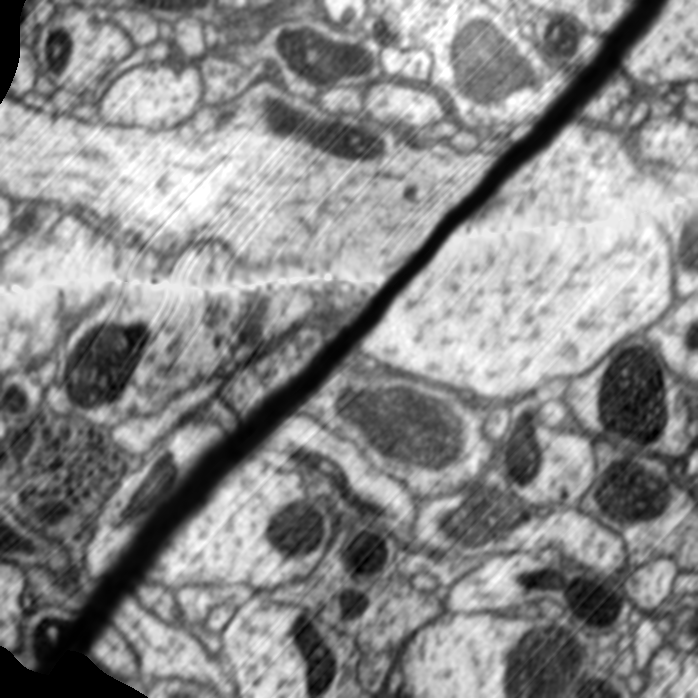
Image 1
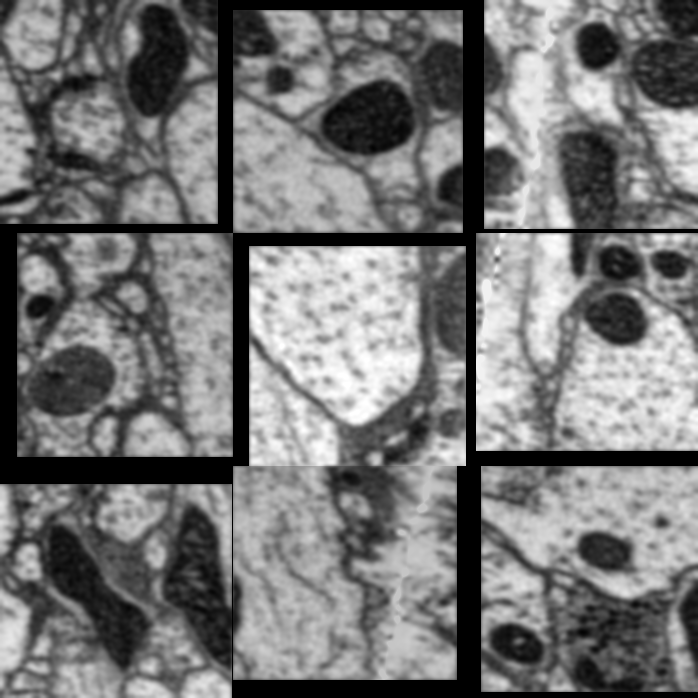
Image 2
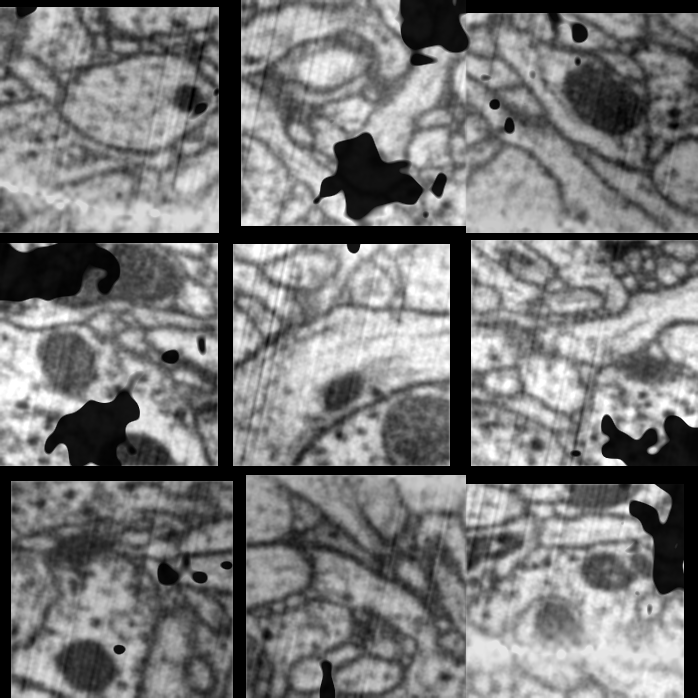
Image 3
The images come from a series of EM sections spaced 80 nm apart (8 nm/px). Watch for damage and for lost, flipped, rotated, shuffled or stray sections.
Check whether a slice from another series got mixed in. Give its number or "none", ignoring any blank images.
3

